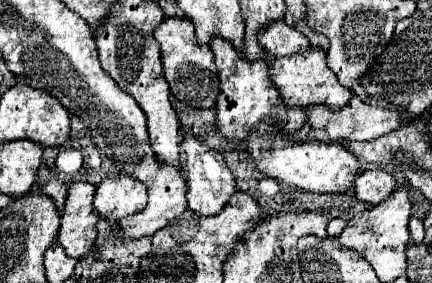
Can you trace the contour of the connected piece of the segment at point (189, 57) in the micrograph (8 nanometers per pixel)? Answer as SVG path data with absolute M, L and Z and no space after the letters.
M166 18L154 30L154 38L160 44L162 52L164 78L168 80L170 92L176 96L176 100L192 108L214 108L220 92L218 70L214 66L212 50L208 46L200 46L194 40L194 24L186 18Z

